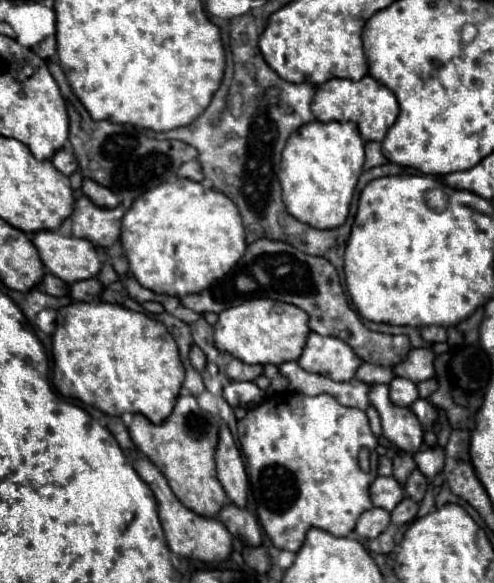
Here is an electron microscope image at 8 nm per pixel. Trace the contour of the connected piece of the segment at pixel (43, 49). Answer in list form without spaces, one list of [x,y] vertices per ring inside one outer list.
[[[55,36],[45,39],[40,45],[34,47],[33,51],[42,59],[52,59],[54,61],[56,56]]]

